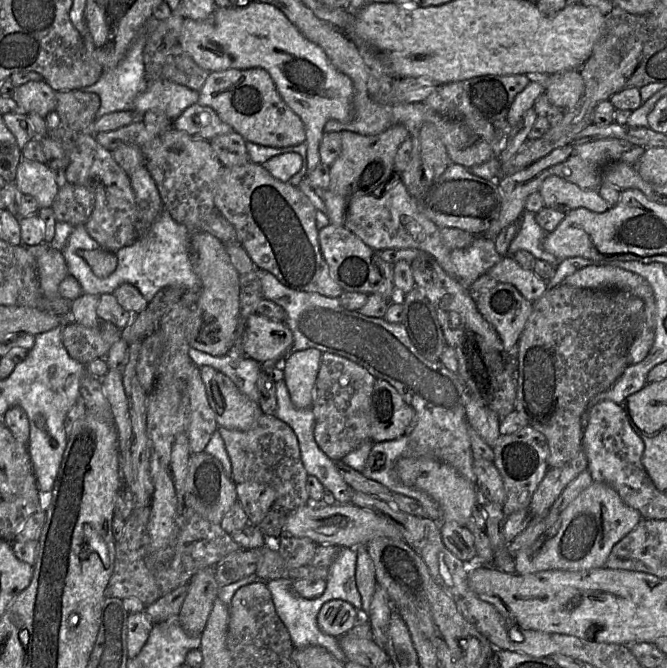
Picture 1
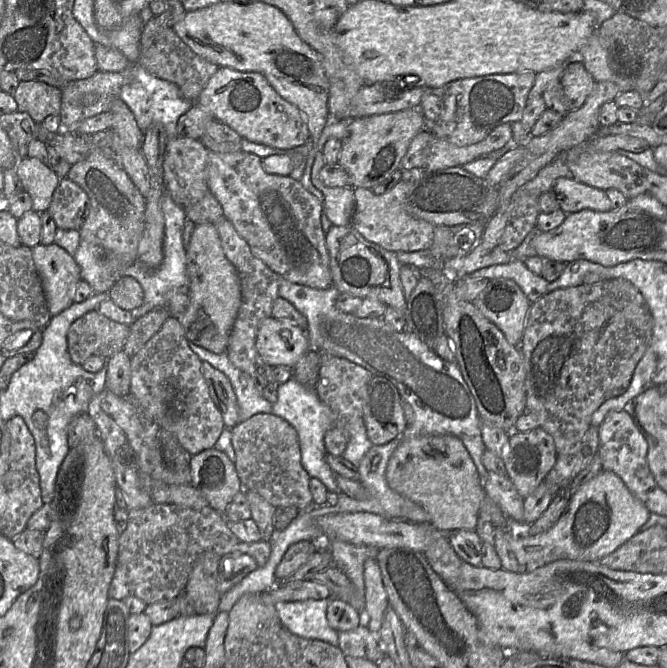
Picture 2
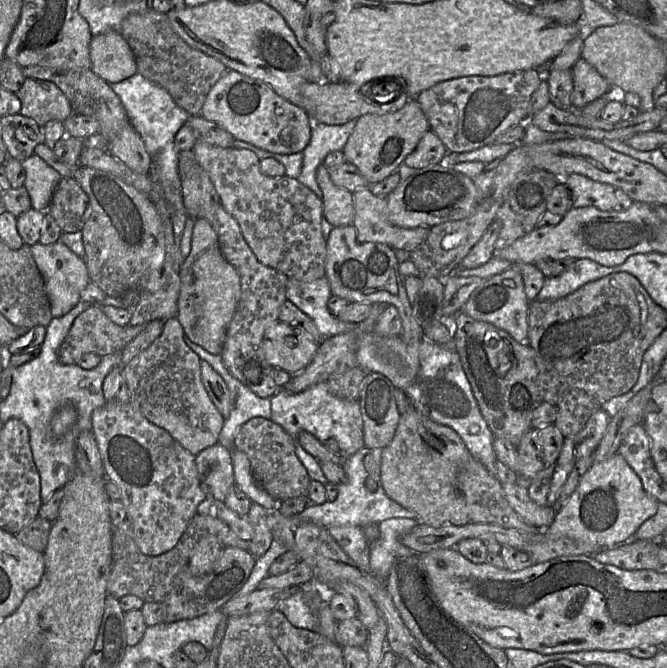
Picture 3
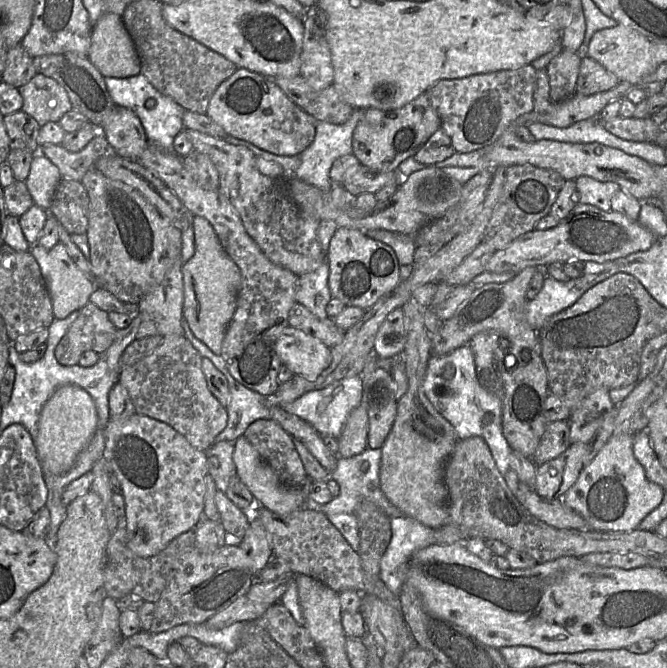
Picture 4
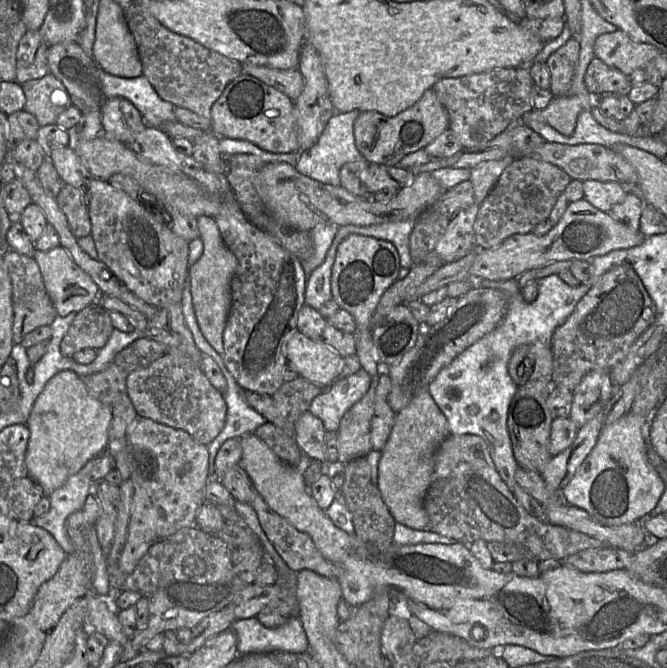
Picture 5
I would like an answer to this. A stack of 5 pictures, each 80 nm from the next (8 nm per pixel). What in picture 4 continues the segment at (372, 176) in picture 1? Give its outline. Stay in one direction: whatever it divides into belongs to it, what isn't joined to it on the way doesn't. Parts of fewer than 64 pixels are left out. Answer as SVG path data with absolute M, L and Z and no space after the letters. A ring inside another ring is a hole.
M427 93L398 109L383 111L368 108L353 131L352 154L362 165L375 171L398 171L399 164L413 156L439 128L441 119Z

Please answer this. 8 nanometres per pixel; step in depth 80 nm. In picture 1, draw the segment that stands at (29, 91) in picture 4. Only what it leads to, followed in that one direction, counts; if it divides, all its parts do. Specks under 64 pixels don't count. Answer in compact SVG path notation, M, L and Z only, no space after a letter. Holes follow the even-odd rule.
M29 81L16 88L13 97L16 99L19 110L25 113L34 112L45 116L56 110L57 92L51 86L42 81Z

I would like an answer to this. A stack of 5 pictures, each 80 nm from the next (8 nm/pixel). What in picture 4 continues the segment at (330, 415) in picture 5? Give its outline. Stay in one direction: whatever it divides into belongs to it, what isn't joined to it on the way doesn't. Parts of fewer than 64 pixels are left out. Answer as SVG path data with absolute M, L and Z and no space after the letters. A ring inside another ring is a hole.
M356 375L335 381L323 389L307 392L281 408L309 423L322 437L330 436L337 439L341 435L351 411L362 402L362 395L363 381L360 375Z

